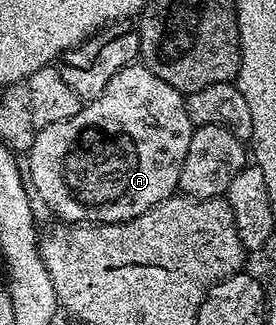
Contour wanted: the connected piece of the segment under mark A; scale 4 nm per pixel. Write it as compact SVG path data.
M134 62L119 70L107 82L103 94L82 106L75 118L63 118L63 122L51 122L51 126L39 130L27 153L31 179L58 221L123 224L178 191L179 174L191 147L194 127L185 109L185 96L167 86L159 74L151 74L144 63Z

